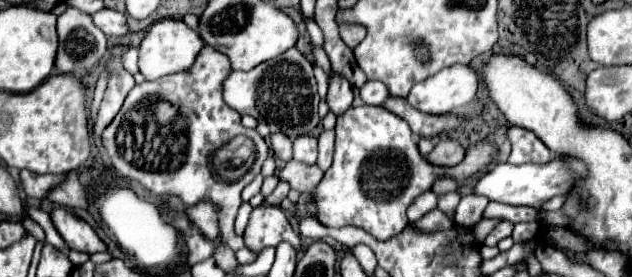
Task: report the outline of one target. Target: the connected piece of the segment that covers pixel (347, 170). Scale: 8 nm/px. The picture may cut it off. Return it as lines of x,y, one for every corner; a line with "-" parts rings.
367,81
361,87
361,99
369,105
353,107
337,117
333,165
311,193
315,197
317,219
325,227
339,229
345,225
355,225
381,241
403,231
407,225
407,207
417,195
431,189
439,173
463,179
477,173
495,155
495,147
483,141
469,147
465,159
457,167
439,169
427,163
427,159
419,155
407,121
383,107
371,107
381,105
387,95
389,91
381,81

